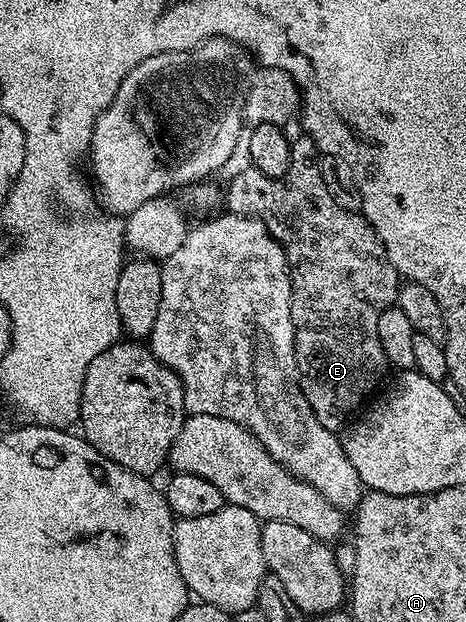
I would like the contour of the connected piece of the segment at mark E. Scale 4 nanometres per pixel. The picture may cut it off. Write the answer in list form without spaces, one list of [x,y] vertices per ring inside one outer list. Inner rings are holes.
[[[294,160],[279,179],[265,184],[267,185],[262,189],[257,189],[255,178],[249,177],[244,181],[241,177],[233,177],[229,181],[229,194],[226,197],[224,194],[223,201],[224,204],[225,201],[229,204],[226,205],[228,212],[248,211],[252,216],[258,217],[285,251],[293,279],[291,319],[301,390],[311,411],[315,411],[315,419],[319,419],[323,427],[337,431],[350,420],[354,410],[382,384],[381,376],[387,370],[387,362],[383,347],[379,347],[377,324],[381,312],[398,300],[399,275],[391,259],[387,259],[387,251],[371,223],[360,212],[343,207],[333,198],[331,191],[327,191],[327,183],[323,183],[323,175],[316,164],[308,165],[305,161]]]

